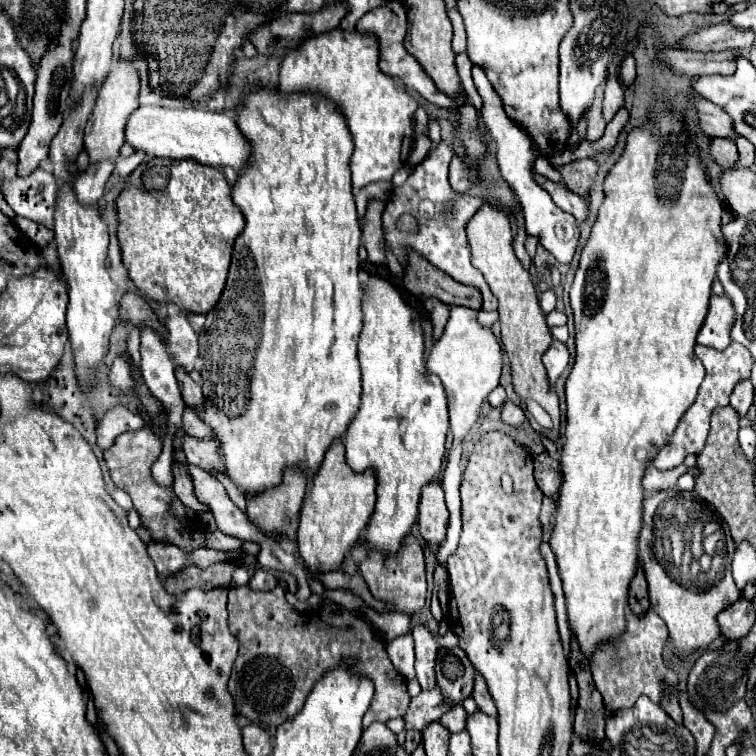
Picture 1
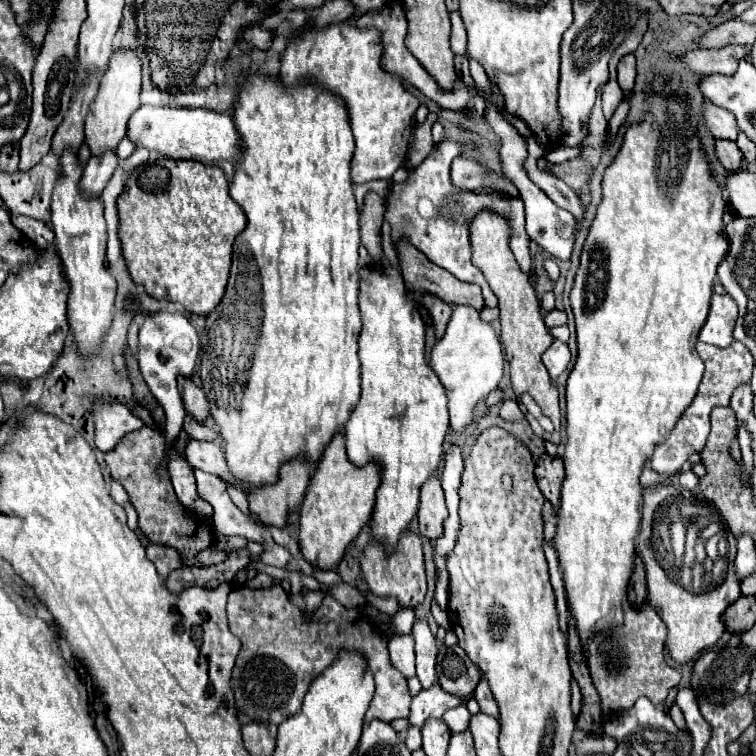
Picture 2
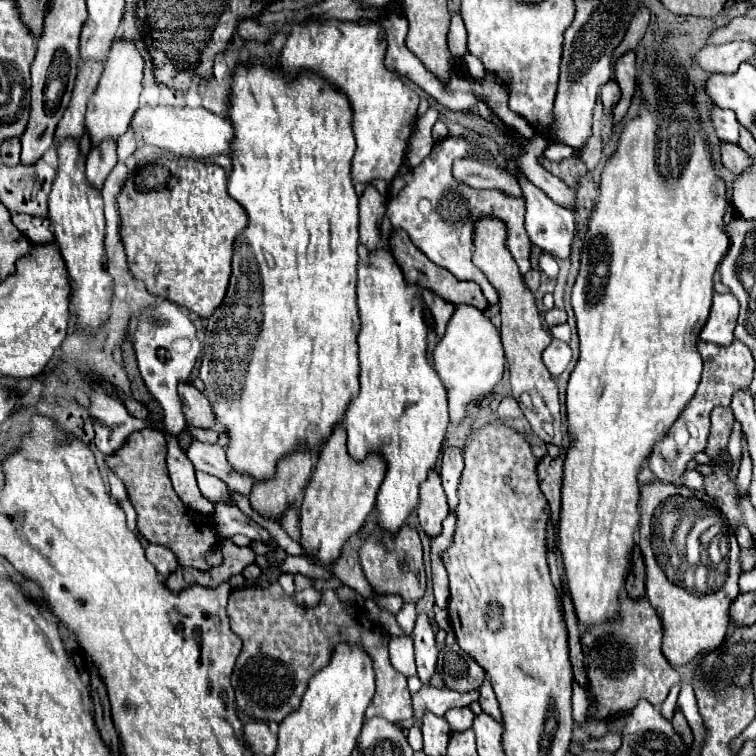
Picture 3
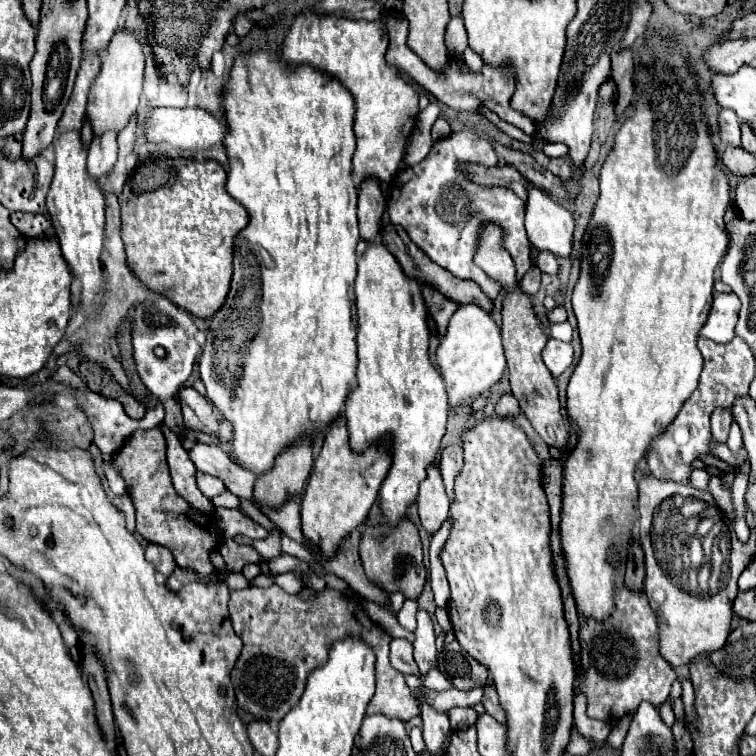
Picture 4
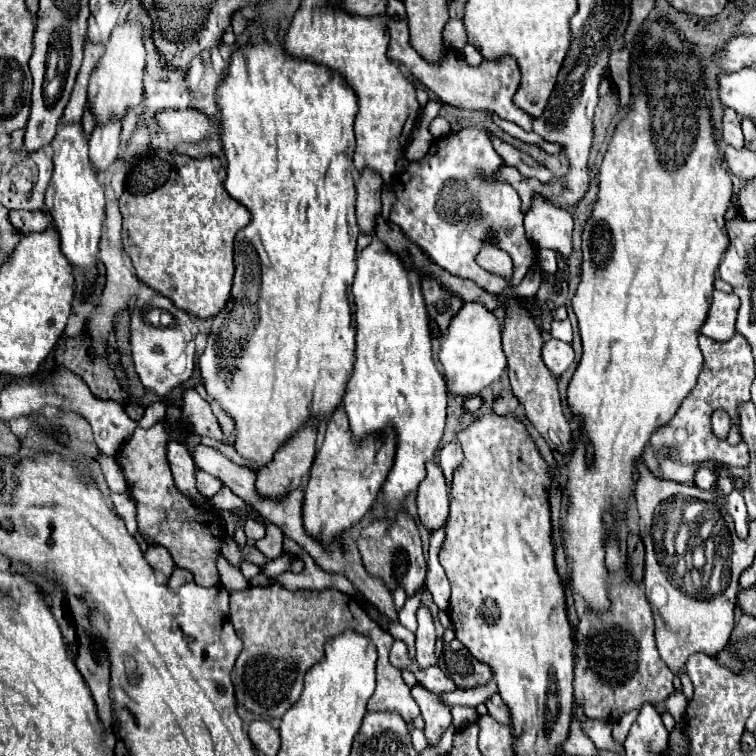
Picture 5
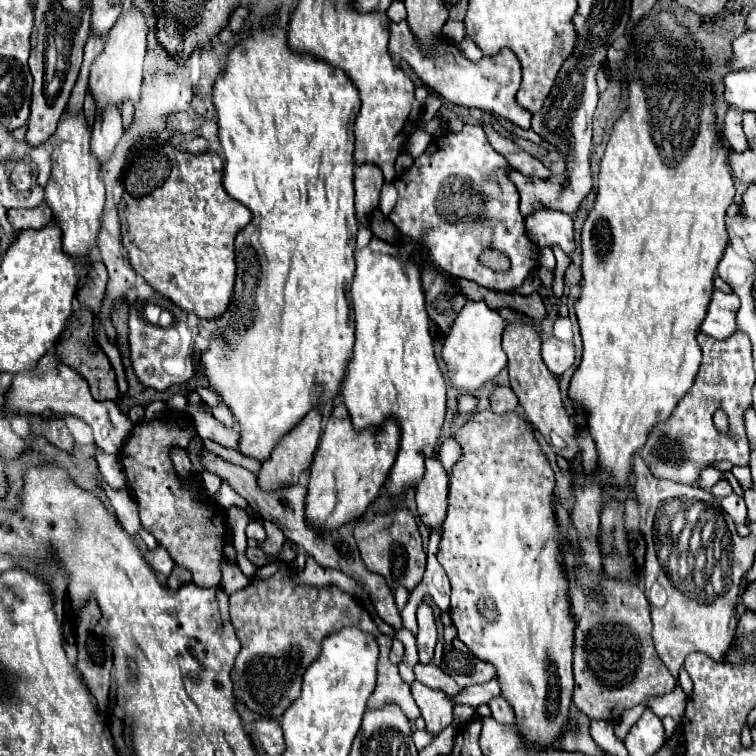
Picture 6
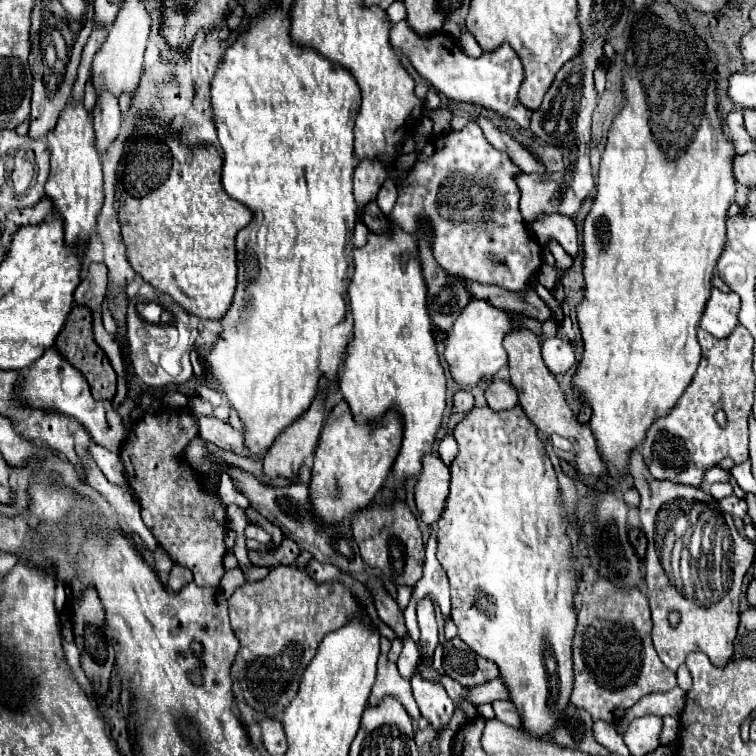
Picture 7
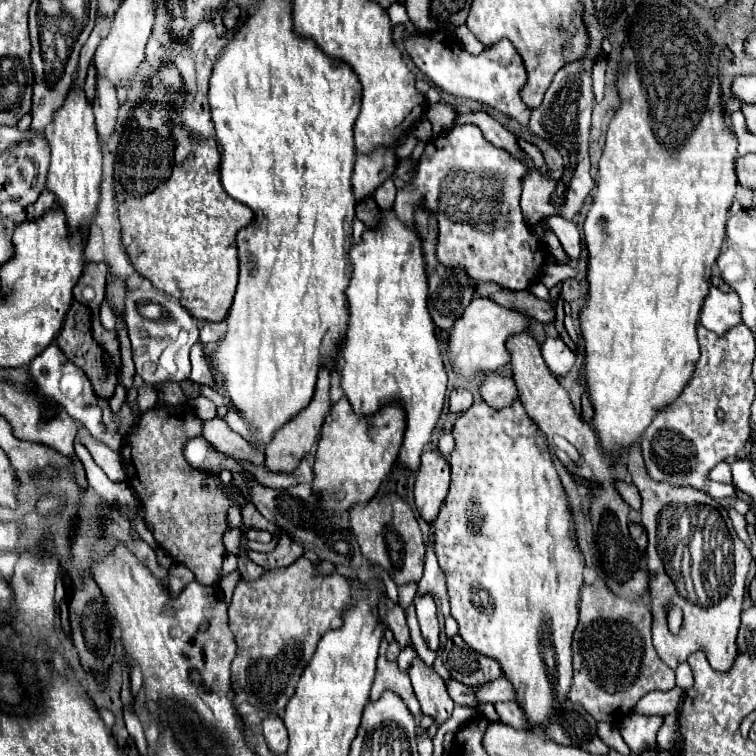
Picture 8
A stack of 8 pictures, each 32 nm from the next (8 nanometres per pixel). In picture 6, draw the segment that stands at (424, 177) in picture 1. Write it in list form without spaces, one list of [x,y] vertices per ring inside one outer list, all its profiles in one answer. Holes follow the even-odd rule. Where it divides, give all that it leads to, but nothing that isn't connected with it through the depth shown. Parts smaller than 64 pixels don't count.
[[[466,124],[462,132],[448,132],[432,140],[428,150],[414,160],[406,174],[394,180],[394,184],[404,184],[400,198],[390,214],[390,220],[400,228],[400,232],[412,238],[416,244],[428,250],[430,258],[438,268],[456,278],[474,280],[476,284],[490,290],[514,290],[524,282],[524,278],[534,270],[538,252],[524,230],[524,216],[520,214],[520,196],[514,184],[506,178],[508,162],[500,156],[484,136],[482,126]],[[486,248],[496,248],[510,260],[510,272],[492,272],[478,262],[478,256]]]

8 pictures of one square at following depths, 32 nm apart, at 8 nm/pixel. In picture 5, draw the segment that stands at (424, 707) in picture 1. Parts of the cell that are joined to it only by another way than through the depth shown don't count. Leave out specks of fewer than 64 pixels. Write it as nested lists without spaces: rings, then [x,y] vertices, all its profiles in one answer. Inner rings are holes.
[[[490,680],[484,686],[474,686],[474,688],[456,690],[456,692],[442,692],[440,700],[444,700],[444,704],[448,704],[448,708],[452,708],[452,706],[472,706],[472,708],[476,708],[478,704],[488,700],[488,696],[494,694],[494,692],[496,692],[496,682]]]

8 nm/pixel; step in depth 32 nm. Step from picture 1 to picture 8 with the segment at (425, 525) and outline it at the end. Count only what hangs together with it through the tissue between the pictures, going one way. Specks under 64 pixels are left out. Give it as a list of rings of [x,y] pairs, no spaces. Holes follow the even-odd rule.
[[[438,450],[424,452],[420,470],[416,472],[414,498],[420,516],[428,524],[436,520],[436,514],[440,512],[440,506],[446,500],[448,484],[450,484],[450,464],[442,458]]]

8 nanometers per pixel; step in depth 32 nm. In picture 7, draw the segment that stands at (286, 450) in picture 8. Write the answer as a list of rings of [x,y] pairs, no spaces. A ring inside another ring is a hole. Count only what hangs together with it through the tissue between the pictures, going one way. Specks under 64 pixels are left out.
[[[320,392],[320,396],[314,400],[314,404],[308,408],[308,412],[304,412],[296,424],[288,426],[274,442],[274,446],[268,450],[266,458],[264,458],[264,470],[262,470],[262,482],[264,486],[270,486],[270,480],[276,478],[284,478],[288,482],[296,482],[300,468],[304,466],[304,460],[310,458],[316,450],[318,438],[320,438],[320,430],[322,430],[322,422],[324,422],[324,398],[326,394]]]

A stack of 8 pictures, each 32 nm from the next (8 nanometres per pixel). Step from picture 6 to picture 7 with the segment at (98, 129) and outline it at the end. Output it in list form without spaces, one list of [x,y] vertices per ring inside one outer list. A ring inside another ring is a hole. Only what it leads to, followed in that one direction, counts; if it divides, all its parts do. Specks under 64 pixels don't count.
[[[102,96],[94,108],[94,134],[96,134],[94,146],[100,156],[104,156],[112,146],[112,142],[118,138],[120,124],[122,120],[120,120],[120,108],[116,98]]]

